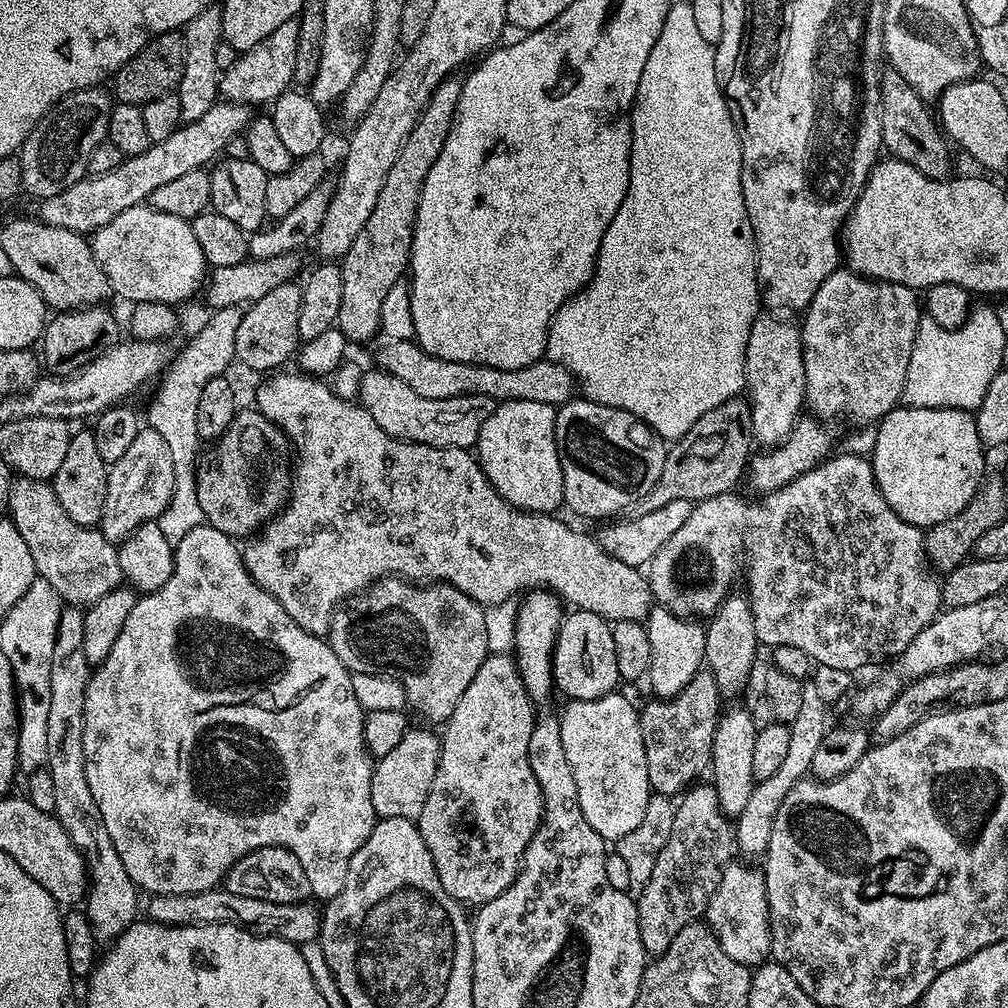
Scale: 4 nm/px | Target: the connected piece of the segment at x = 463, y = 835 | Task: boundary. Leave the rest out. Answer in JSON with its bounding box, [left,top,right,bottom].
[418,654,544,906]

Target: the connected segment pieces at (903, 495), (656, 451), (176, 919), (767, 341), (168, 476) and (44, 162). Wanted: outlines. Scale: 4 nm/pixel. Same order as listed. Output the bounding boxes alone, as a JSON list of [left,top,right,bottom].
[[870,406,985,530],[556,398,668,522],[146,886,322,946],[744,314,806,449],[98,426,174,542],[18,86,114,200]]

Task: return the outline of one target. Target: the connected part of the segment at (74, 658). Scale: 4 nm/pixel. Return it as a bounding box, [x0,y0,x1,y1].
[46,606,141,946]

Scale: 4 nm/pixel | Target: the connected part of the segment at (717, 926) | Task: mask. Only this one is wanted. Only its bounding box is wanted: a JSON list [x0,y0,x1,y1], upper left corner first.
[706,862,772,968]

